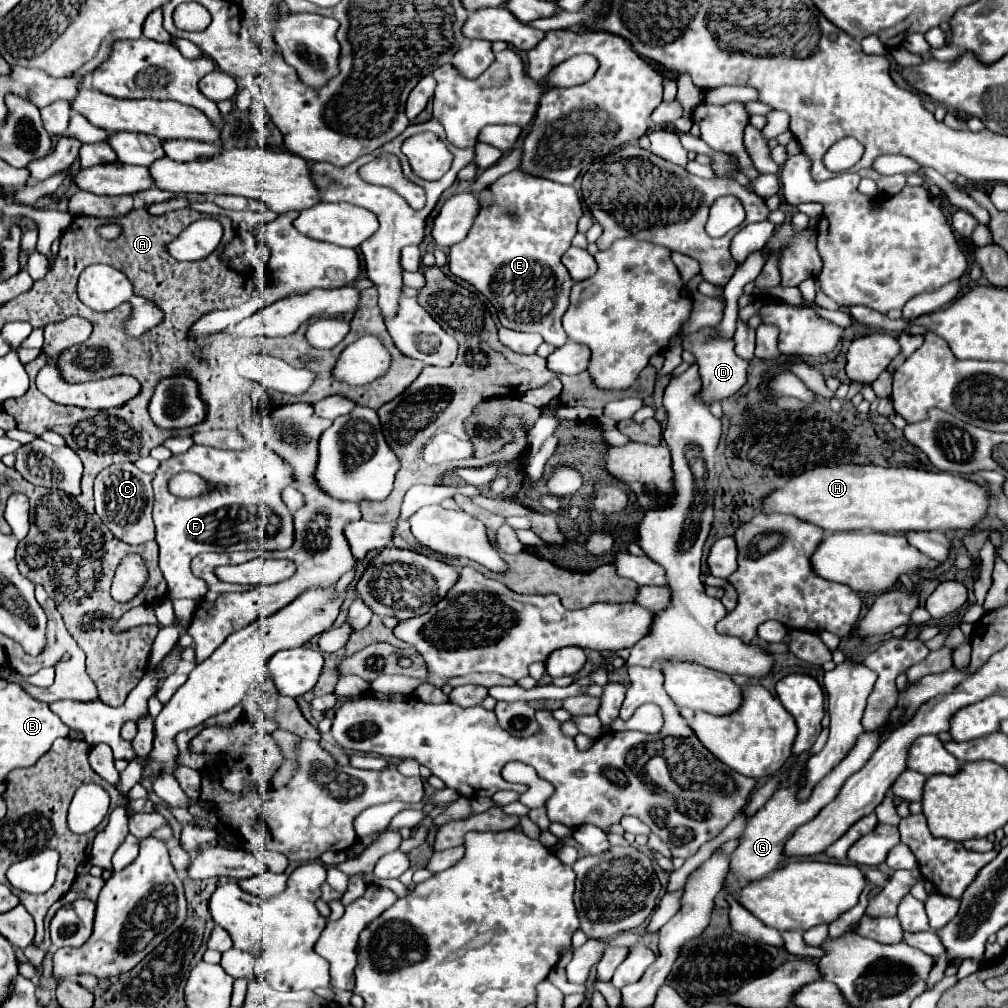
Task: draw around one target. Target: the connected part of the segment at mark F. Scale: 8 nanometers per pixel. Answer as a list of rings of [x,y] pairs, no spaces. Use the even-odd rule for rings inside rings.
[[[191,446],[185,454],[171,456],[169,460],[161,462],[159,470],[153,478],[155,490],[155,506],[153,506],[153,520],[157,528],[157,544],[159,544],[159,568],[167,580],[169,592],[173,598],[203,598],[207,592],[207,582],[193,576],[189,564],[193,556],[201,552],[235,552],[235,550],[283,550],[293,544],[293,514],[281,500],[283,488],[293,484],[293,470],[287,462],[269,448],[263,450],[215,450],[209,446]],[[177,472],[195,472],[205,476],[209,482],[225,486],[223,492],[213,492],[207,498],[177,498],[169,494],[167,482]]]

